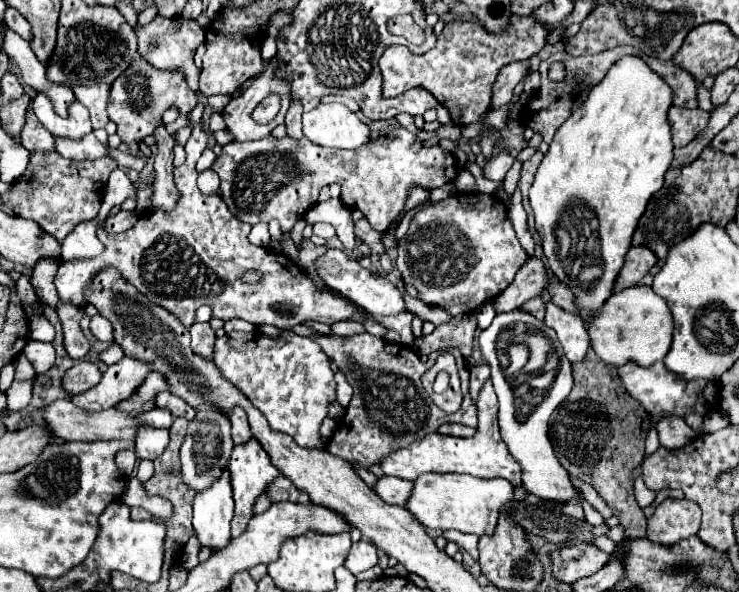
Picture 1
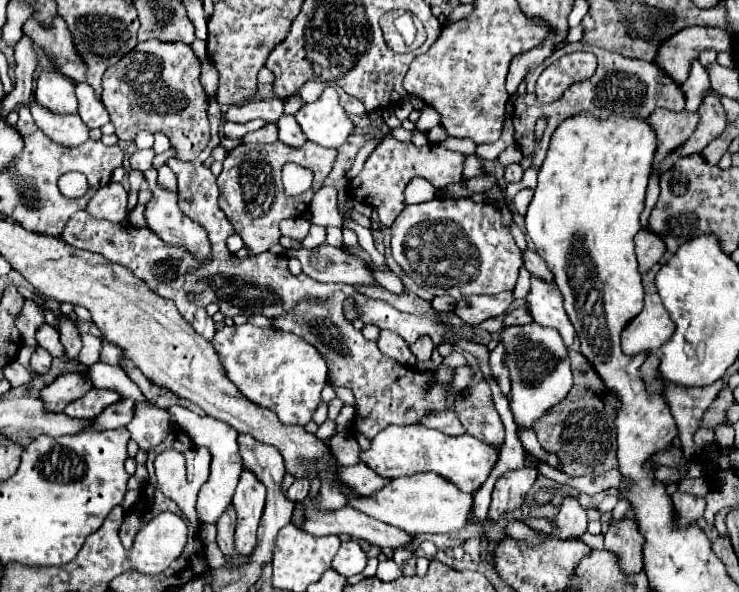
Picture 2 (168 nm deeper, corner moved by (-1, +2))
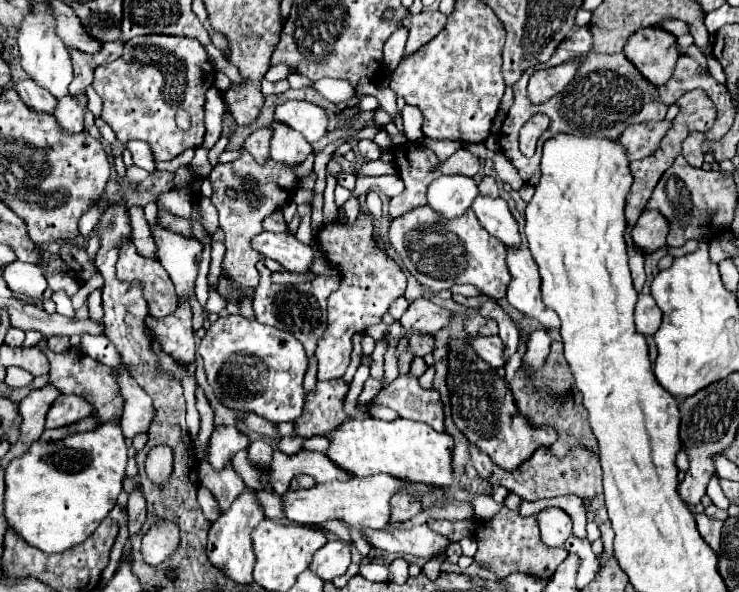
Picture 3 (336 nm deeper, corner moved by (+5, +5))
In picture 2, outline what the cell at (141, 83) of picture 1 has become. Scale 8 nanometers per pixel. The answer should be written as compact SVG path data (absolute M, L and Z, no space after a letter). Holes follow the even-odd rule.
M146 41L138 43L118 65L106 69L102 79L102 103L110 113L110 121L116 127L116 135L120 141L134 141L140 129L150 133L166 133L172 147L178 149L176 157L184 161L194 161L202 153L202 145L208 145L210 139L210 125L206 117L208 99L200 85L200 61L184 43L160 43L160 41Z

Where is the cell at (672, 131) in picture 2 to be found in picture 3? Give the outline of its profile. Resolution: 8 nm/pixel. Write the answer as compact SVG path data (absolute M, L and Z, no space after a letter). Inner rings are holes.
M666 120L646 122L640 126L628 126L628 130L622 132L618 142L626 148L628 160L642 160L648 154L652 154L652 150L656 150L660 138L664 138L664 134L668 132L668 126L670 122Z

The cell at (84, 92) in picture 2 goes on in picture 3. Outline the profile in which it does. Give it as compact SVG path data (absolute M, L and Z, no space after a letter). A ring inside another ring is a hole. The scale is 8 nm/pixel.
M64 96L58 100L54 108L54 118L58 126L68 134L78 134L84 130L84 110L86 110L86 96L80 98Z

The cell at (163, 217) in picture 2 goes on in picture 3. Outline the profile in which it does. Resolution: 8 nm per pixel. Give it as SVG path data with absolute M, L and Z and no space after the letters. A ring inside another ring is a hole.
M156 202L146 204L144 214L146 220L152 226L152 236L158 246L158 258L164 270L170 274L176 294L180 300L186 300L190 294L194 294L194 280L198 274L198 260L202 252L202 244L192 238L184 238L182 234L164 230L156 224Z

